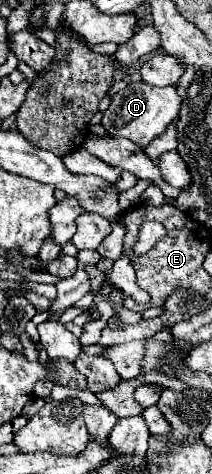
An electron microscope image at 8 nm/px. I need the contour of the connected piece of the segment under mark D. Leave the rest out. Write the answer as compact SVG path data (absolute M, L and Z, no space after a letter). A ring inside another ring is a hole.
M130 82L124 90L112 96L112 102L108 110L102 116L102 126L106 132L114 138L128 138L136 146L144 148L148 146L154 138L166 132L166 128L178 118L180 110L180 96L176 86L164 86L164 88L154 88L140 82Z

